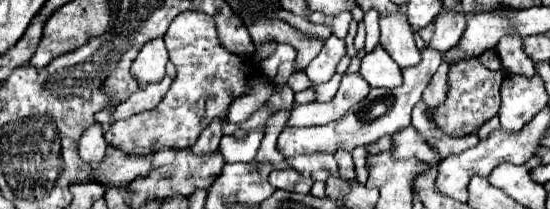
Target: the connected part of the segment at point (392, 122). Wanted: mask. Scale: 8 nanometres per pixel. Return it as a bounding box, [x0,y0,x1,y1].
[277,46,443,158]

